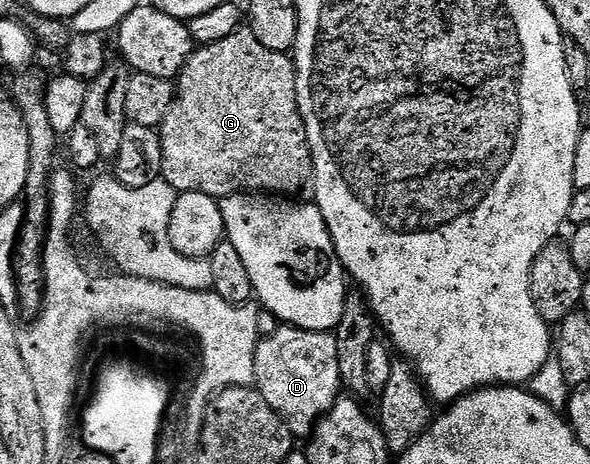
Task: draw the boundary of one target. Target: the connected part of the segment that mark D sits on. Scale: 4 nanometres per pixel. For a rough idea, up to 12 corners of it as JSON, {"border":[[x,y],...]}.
{"border":[[262,336],[255,387],[305,439],[342,392],[336,336]]}

